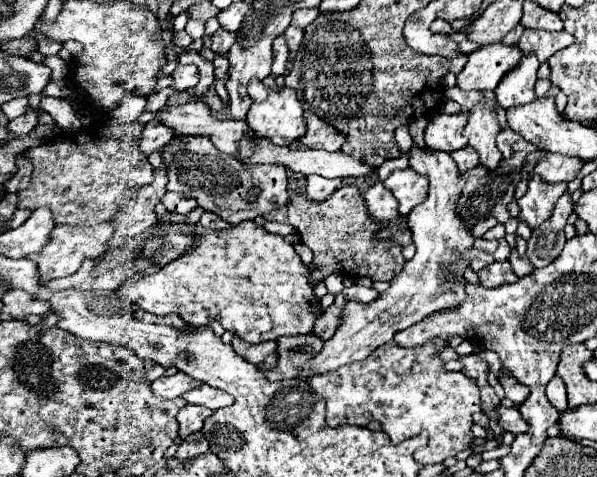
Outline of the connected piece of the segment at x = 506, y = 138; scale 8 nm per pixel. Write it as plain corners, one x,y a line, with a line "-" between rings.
510,128
503,129
496,137
496,145
504,158
509,158
513,153
512,145
521,137

